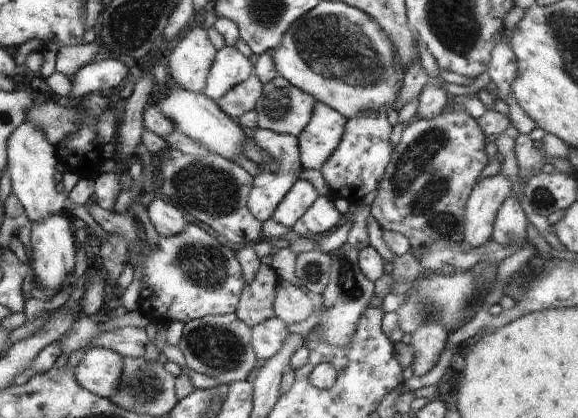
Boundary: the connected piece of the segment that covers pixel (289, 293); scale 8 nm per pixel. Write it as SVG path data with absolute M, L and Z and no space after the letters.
M279 280L276 287L274 310L276 317L285 325L301 323L317 309L317 303L305 294L299 285Z

